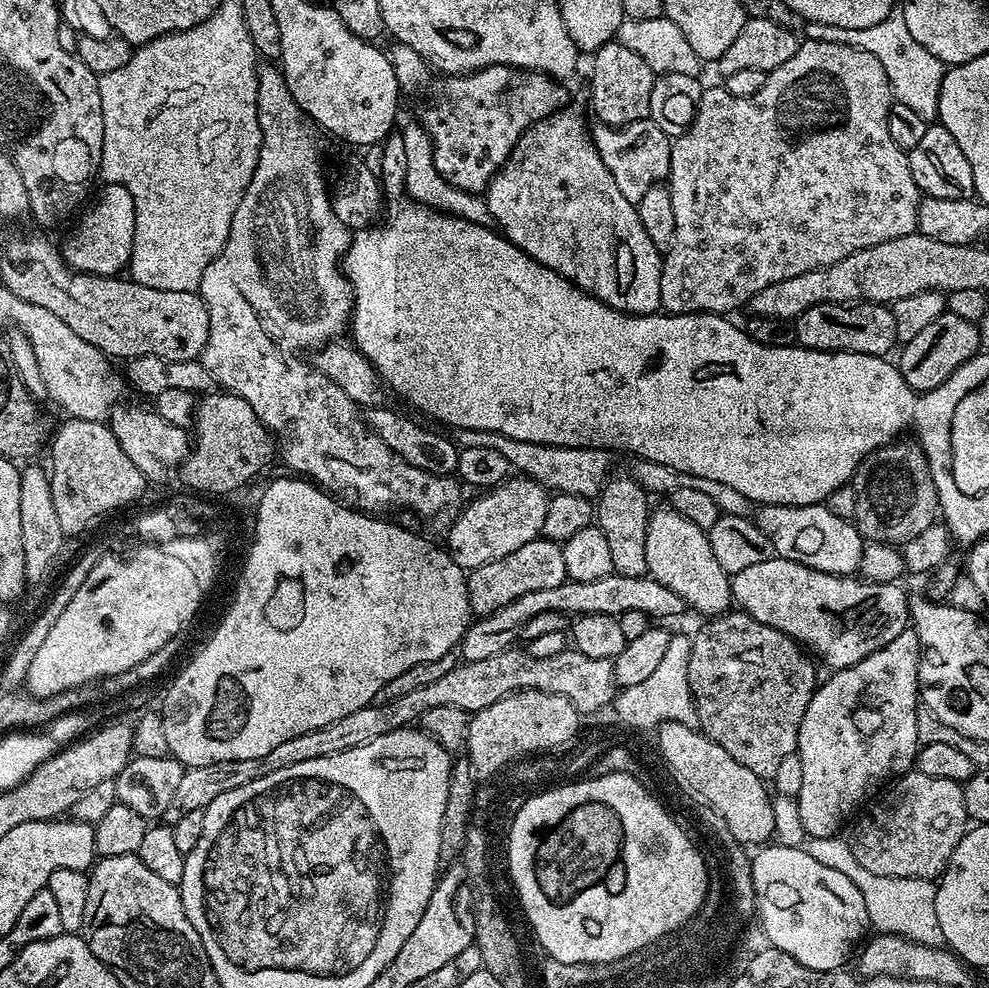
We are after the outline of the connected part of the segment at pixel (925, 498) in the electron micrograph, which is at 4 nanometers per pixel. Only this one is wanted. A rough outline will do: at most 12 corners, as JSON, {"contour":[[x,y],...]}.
{"contour":[[919,443],[869,452],[850,481],[865,541],[903,546],[937,523]]}

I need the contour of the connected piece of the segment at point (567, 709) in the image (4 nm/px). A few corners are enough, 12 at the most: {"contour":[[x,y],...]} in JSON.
{"contour":[[524,689],[471,713],[480,772],[581,729],[566,698]]}

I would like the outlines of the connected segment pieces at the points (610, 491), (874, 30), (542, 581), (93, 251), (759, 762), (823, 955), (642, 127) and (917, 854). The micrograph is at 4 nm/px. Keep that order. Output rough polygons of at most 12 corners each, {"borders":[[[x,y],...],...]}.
{"borders":[[[613,475],[594,500],[612,567],[648,571],[649,493]],[[903,15],[846,30],[805,23],[810,40],[874,54],[895,103],[939,117],[946,66],[906,30]],[[537,538],[471,569],[469,613],[494,614],[568,579],[564,549]],[[104,184],[62,244],[76,272],[123,273],[136,207]],[[742,610],[704,622],[699,731],[775,777],[818,687],[813,657]],[[803,847],[751,857],[767,943],[843,969],[869,927],[862,890]],[[650,118],[597,123],[594,146],[626,202],[667,181],[672,140]],[[909,770],[850,835],[886,878],[943,877],[962,785]]]}

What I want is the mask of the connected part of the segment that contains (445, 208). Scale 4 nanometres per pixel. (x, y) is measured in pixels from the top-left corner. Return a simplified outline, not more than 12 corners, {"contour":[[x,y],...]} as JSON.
{"contour":[[418,122],[401,129],[405,195],[493,227],[487,199],[447,183]]}

